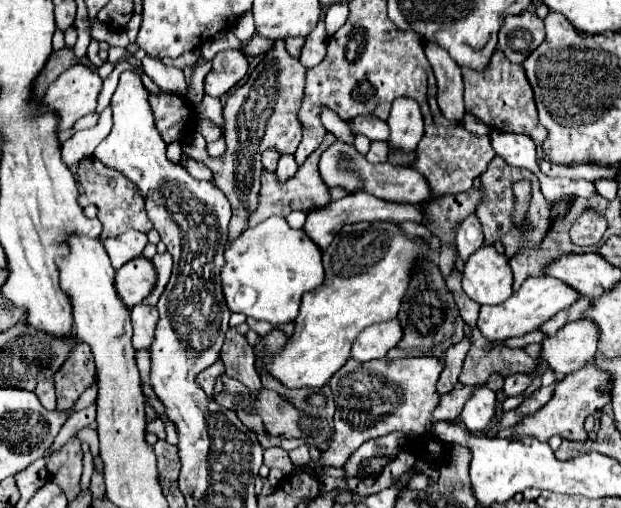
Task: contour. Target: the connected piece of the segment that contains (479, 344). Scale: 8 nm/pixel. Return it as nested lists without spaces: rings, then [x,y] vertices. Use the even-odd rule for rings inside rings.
[[[478,326],[472,330],[470,340],[472,340],[472,346],[466,354],[464,368],[460,374],[460,382],[466,386],[484,384],[488,376],[494,372],[502,372],[504,376],[508,376],[506,372],[510,374],[516,372],[516,366],[520,368],[520,372],[532,372],[536,368],[536,362],[530,360],[526,352],[516,354],[516,348],[506,348],[506,344],[502,342],[484,340]],[[488,346],[492,348],[486,350]]]

